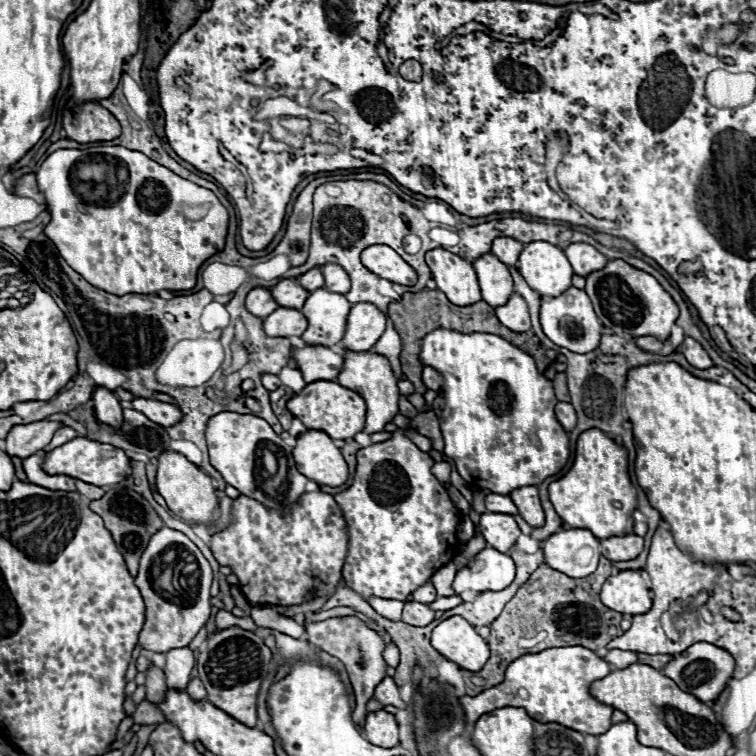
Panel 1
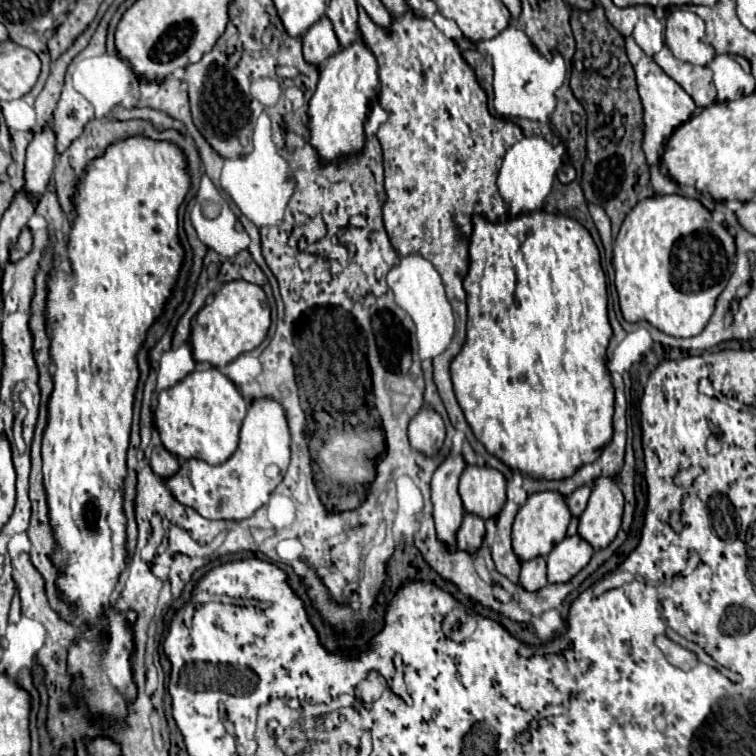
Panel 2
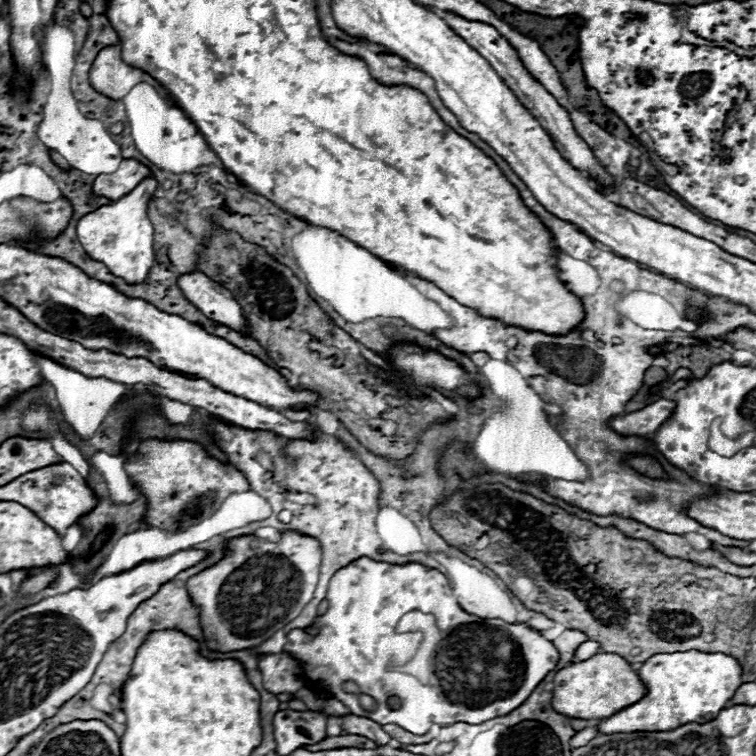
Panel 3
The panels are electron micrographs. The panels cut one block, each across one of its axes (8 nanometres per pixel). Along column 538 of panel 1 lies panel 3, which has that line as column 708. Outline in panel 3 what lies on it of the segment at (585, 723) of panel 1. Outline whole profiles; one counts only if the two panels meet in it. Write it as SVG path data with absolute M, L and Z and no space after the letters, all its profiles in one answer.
M672 652L656 654L646 660L638 674L648 686L648 696L640 702L616 712L614 716L600 720L600 734L614 732L668 732L688 722L710 722L732 700L734 692L742 684L742 666L736 658L722 652Z

